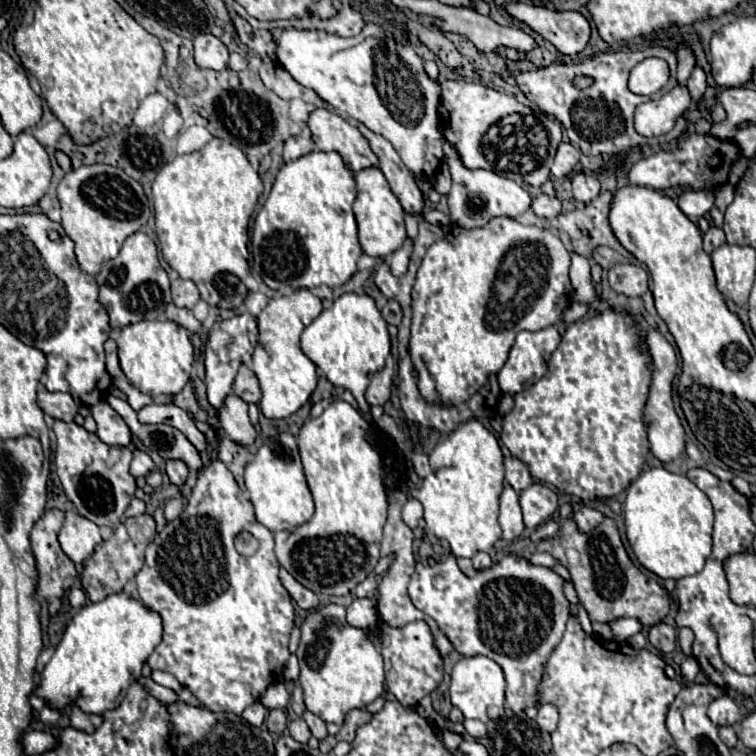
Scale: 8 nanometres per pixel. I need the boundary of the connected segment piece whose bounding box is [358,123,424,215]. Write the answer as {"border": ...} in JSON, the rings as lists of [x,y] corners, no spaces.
{"border":[[[358,123],[358,129],[370,141],[372,151],[378,155],[378,159],[380,159],[380,171],[388,179],[390,189],[400,199],[404,211],[410,213],[410,215],[422,215],[424,195],[422,195],[420,187],[414,181],[414,173],[410,173],[410,169],[406,169],[406,165],[402,163],[398,151],[392,147],[390,141],[386,141],[378,133],[372,133],[362,123]]]}

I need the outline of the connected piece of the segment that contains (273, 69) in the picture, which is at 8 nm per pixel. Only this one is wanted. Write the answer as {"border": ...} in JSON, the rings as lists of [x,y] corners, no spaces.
{"border":[[[262,63],[260,77],[268,89],[272,89],[282,99],[302,99],[302,85],[292,79],[292,75],[278,63]]]}

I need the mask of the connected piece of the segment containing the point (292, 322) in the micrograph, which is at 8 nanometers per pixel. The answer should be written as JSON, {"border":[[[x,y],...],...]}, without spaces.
{"border":[[[302,289],[302,321],[298,317],[298,293],[284,297],[274,297],[268,301],[268,305],[258,315],[258,349],[254,351],[254,373],[262,387],[262,399],[260,409],[268,419],[286,419],[292,413],[296,413],[312,395],[316,389],[316,365],[302,353],[300,349],[300,333],[306,327],[306,321],[310,323],[322,313],[322,301],[318,295],[314,295],[310,289]]]}

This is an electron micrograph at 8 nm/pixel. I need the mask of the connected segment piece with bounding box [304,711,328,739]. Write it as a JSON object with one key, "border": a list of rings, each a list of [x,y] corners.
{"border":[[[306,711],[306,713],[304,713],[304,721],[308,723],[308,727],[310,727],[310,731],[312,731],[312,735],[314,735],[316,739],[324,739],[324,737],[328,735],[326,723],[324,723],[320,717],[316,717],[314,713]]]}

